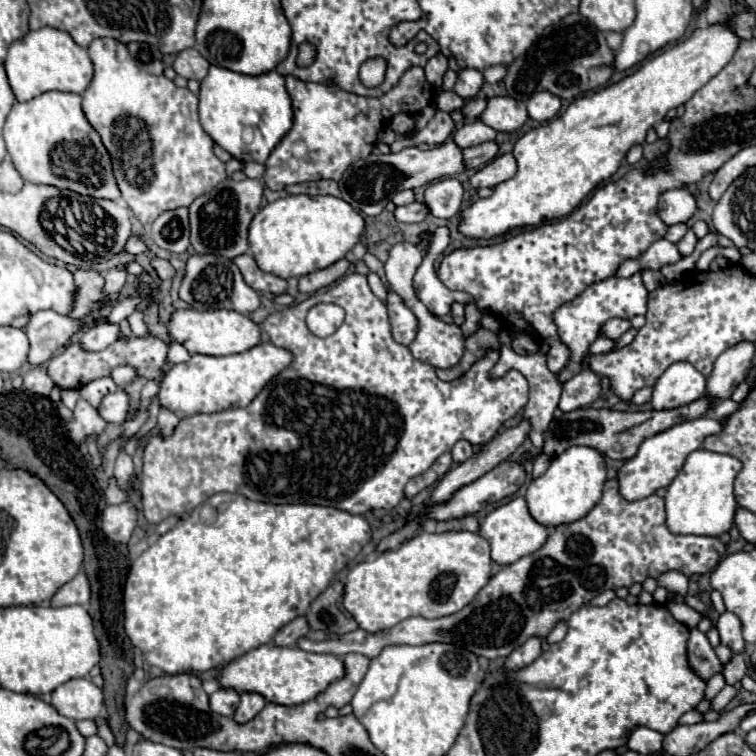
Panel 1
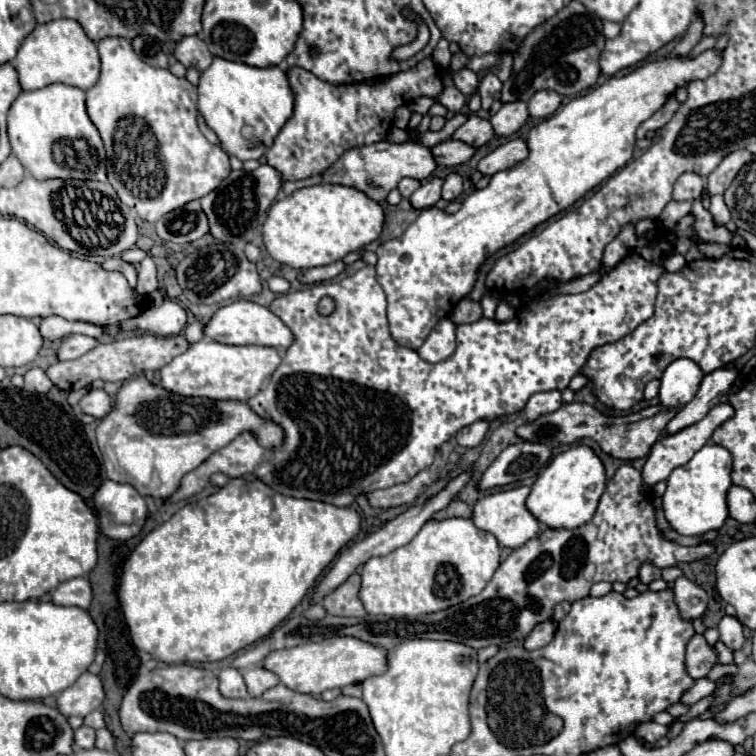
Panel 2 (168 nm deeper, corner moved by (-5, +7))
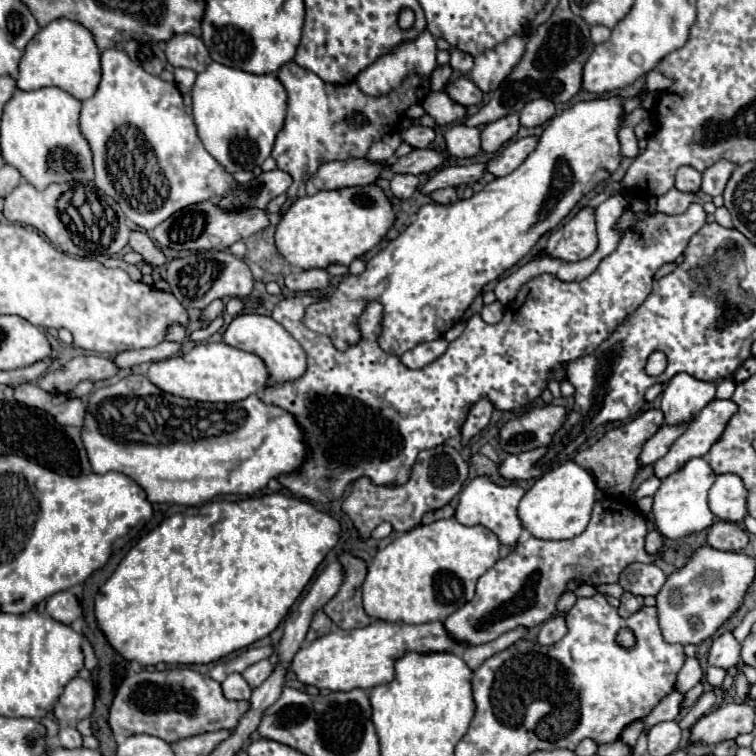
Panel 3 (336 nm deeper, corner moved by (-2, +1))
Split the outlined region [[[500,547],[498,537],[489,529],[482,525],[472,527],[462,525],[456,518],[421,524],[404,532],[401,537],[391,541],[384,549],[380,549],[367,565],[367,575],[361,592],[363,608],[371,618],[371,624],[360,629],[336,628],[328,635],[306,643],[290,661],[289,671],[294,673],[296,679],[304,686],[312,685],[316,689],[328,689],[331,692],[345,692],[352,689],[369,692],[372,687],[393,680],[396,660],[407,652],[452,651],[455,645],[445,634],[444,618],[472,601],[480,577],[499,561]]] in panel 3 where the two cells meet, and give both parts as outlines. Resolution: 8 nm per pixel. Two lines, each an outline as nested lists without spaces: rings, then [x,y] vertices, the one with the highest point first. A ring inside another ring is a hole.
[[[456,518],[418,525],[380,549],[367,565],[367,575],[361,587],[364,611],[373,622],[402,622],[406,625],[443,622],[444,618],[472,601],[480,577],[499,561],[500,547],[498,537],[489,529],[482,525],[462,525]]]
[[[372,621],[368,627],[360,629],[336,628],[328,635],[306,643],[290,661],[289,671],[304,686],[312,685],[316,689],[328,689],[331,692],[352,689],[369,692],[372,687],[393,680],[396,660],[407,652],[449,652],[454,647],[453,640],[445,634],[443,622],[406,625],[402,622]]]

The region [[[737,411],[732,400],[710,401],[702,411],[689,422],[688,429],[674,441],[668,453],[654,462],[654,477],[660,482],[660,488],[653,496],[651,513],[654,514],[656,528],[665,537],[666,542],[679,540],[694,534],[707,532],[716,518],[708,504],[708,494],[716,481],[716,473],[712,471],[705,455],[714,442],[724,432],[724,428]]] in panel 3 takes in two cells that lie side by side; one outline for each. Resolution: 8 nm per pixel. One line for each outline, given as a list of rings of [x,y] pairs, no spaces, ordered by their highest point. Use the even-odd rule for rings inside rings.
[[[714,399],[710,401],[702,411],[696,414],[695,417],[689,422],[688,429],[674,441],[674,444],[670,446],[668,453],[664,457],[654,462],[654,477],[658,480],[662,480],[672,473],[676,473],[679,469],[682,469],[689,459],[694,457],[705,457],[708,454],[708,450],[712,448],[714,442],[720,437],[721,433],[724,432],[724,428],[732,419],[737,411],[737,405],[732,400],[718,400]]]
[[[694,457],[689,459],[682,469],[661,480],[660,488],[653,496],[651,513],[654,514],[656,528],[666,542],[706,533],[707,529],[712,527],[716,518],[710,510],[708,494],[716,476],[705,457]]]

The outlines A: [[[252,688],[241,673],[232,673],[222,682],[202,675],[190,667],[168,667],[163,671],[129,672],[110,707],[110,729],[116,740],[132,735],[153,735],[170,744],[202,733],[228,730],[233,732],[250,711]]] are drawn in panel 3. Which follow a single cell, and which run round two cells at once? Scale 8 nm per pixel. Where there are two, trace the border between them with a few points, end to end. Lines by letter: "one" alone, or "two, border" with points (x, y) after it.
A: two, border (221, 682), (221, 692), (228, 699), (248, 700)

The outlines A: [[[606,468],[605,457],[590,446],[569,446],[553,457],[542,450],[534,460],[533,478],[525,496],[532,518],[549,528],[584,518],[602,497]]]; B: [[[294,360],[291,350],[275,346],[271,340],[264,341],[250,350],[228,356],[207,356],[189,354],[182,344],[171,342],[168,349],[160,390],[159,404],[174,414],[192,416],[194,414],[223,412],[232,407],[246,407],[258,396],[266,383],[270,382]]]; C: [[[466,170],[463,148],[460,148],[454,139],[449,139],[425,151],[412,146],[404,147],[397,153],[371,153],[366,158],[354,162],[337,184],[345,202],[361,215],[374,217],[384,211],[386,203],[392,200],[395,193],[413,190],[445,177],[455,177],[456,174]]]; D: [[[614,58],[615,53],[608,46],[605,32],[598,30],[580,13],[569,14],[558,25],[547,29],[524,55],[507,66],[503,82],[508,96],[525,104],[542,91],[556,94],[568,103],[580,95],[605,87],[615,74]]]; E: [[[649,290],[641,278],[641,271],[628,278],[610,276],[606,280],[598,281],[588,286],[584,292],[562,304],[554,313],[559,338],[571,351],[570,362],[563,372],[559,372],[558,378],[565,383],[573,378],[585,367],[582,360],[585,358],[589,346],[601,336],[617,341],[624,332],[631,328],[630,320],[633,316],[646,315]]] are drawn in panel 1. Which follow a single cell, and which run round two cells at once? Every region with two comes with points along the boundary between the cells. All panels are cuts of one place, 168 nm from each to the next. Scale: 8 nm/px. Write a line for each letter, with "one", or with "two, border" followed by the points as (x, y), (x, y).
A: two, border (552, 457), (547, 468), (540, 475), (532, 479)
B: two, border (191, 355), (185, 362), (174, 365), (163, 375)
C: one
D: one
E: two, border (629, 320), (624, 317), (610, 317), (599, 328), (598, 332), (601, 335)

